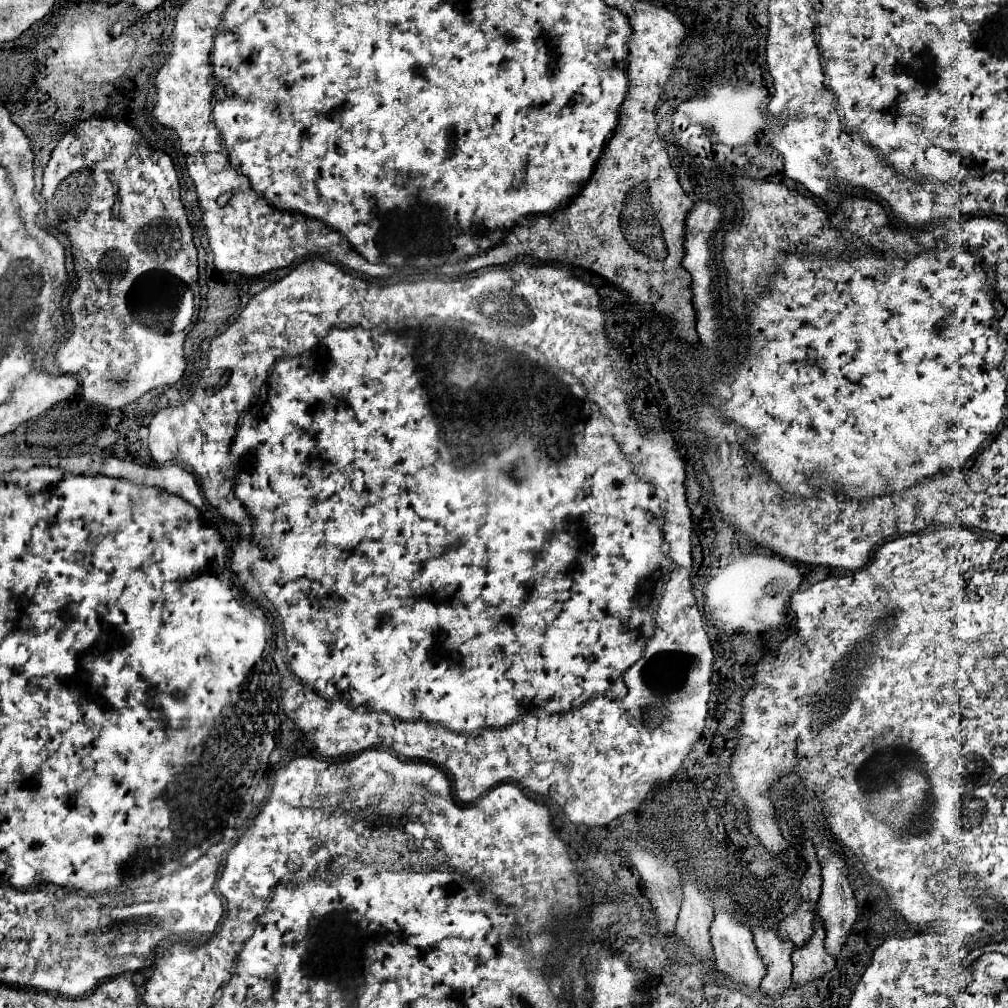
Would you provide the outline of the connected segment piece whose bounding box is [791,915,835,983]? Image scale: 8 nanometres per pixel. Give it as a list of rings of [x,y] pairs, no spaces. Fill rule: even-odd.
[[[815,915],[813,935],[805,941],[805,945],[795,947],[791,953],[795,983],[807,983],[835,967],[835,959],[831,955],[827,955],[827,951],[823,949],[823,939],[825,939],[823,921],[819,915]]]

